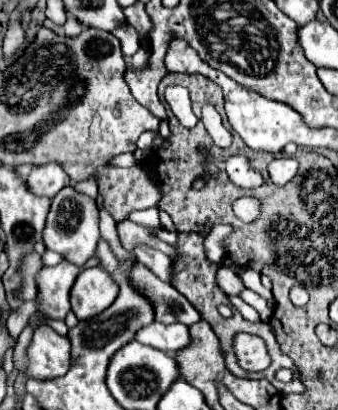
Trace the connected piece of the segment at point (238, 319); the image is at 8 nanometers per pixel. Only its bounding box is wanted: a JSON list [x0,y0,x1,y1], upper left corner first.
[173,233,303,393]

